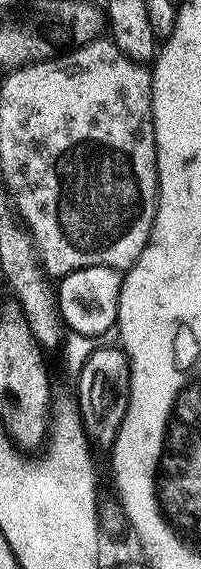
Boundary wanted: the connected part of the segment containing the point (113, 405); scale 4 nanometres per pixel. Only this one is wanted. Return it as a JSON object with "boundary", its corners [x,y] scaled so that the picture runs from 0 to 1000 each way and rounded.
{"boundary":[[[572,606],[463,613],[458,620],[418,633],[418,641],[393,645],[398,657],[398,722],[388,733],[418,745],[418,761],[463,779],[488,777],[517,787],[552,786],[587,766],[587,752],[607,752],[607,738],[627,731],[627,717],[647,703],[657,647],[642,627],[612,613]]]}

